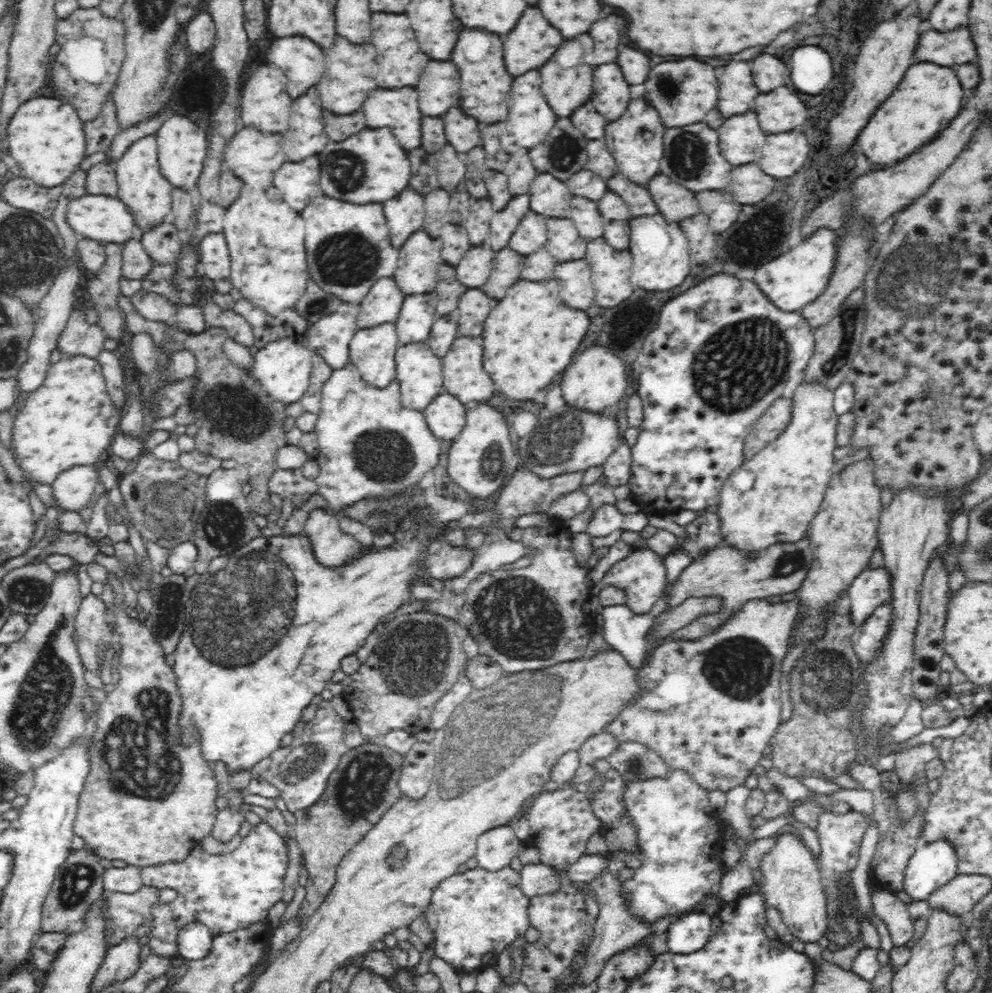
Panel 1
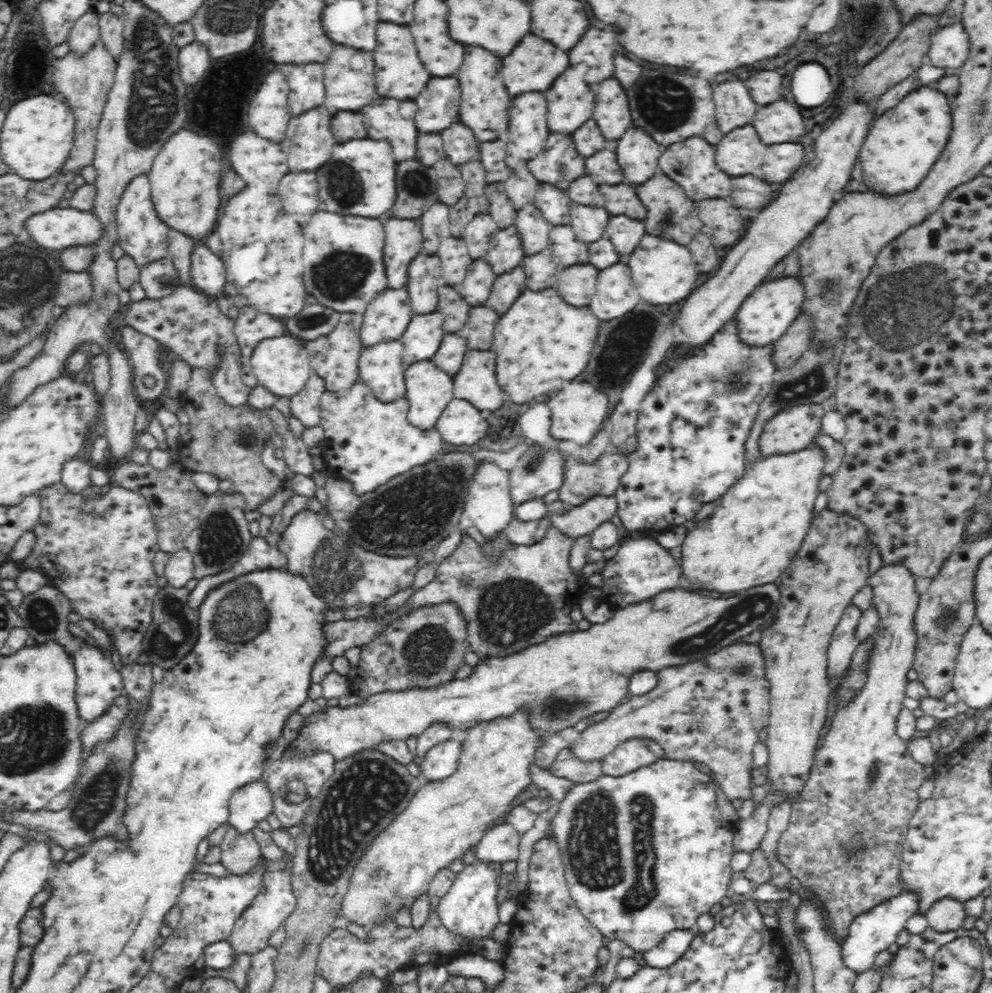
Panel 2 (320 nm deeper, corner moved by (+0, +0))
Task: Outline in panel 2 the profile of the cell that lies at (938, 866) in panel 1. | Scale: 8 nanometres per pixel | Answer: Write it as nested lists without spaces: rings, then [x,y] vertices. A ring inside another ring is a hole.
[[[903,891],[898,896],[856,916],[842,941],[842,963],[855,973],[872,969],[875,966],[875,956],[887,950],[888,946],[895,942],[899,932],[905,929],[906,921],[916,914],[916,908],[918,908],[918,897],[914,893]]]

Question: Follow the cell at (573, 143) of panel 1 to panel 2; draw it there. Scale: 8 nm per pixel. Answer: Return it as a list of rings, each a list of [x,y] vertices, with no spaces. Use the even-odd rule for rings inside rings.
[[[550,133],[546,142],[546,150],[538,153],[534,160],[529,160],[527,167],[541,183],[550,183],[556,188],[566,191],[573,180],[585,175],[585,158],[576,152],[574,142],[572,142],[570,136]]]

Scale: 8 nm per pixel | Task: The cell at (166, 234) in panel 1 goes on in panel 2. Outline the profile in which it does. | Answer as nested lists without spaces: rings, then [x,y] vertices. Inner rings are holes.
[[[170,257],[140,267],[139,283],[146,299],[158,300],[170,296],[179,286],[178,271]]]

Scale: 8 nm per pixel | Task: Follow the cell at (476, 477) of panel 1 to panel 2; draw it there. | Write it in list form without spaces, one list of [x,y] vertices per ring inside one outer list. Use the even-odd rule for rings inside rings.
[[[481,464],[470,478],[464,503],[464,514],[483,535],[486,541],[491,541],[509,525],[514,518],[514,504],[511,499],[511,484],[509,472],[500,470],[498,466]]]

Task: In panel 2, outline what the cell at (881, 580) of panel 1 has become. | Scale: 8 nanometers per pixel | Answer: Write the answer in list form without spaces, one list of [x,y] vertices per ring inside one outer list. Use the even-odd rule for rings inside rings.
[[[856,606],[846,607],[833,636],[827,652],[827,672],[829,680],[839,678],[849,667],[850,660],[860,639],[856,635],[862,611]]]

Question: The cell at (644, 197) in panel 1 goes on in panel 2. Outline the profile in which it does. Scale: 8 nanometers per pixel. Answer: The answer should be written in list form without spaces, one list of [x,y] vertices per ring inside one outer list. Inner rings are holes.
[[[601,183],[599,189],[604,195],[604,208],[610,216],[625,215],[638,221],[643,221],[646,217],[646,208],[634,193],[634,184],[607,185]]]

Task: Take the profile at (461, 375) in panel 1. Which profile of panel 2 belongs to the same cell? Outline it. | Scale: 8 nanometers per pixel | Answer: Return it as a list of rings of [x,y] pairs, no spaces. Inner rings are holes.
[[[482,349],[466,351],[462,367],[453,376],[453,393],[454,398],[471,402],[479,411],[498,412],[504,404],[510,404],[494,376],[494,352]]]

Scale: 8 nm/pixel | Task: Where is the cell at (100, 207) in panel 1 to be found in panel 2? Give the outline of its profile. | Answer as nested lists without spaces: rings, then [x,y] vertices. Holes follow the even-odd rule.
[[[57,206],[33,215],[26,222],[25,230],[40,249],[57,252],[76,245],[93,244],[103,233],[101,222],[94,213]]]

